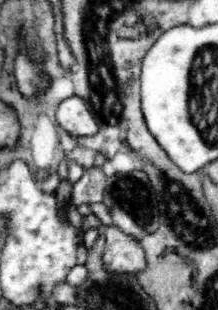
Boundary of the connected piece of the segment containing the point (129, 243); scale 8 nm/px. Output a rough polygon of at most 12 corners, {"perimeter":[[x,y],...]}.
{"perimeter":[[108,226],[102,264],[112,274],[146,268],[142,244]]}

